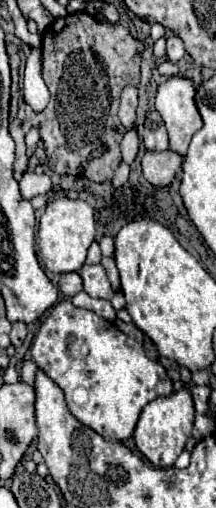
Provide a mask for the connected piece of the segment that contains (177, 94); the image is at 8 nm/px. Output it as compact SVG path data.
M170 78L168 82L158 86L156 94L156 112L162 116L170 150L184 156L192 136L200 130L200 114L194 104L196 86L186 78Z

